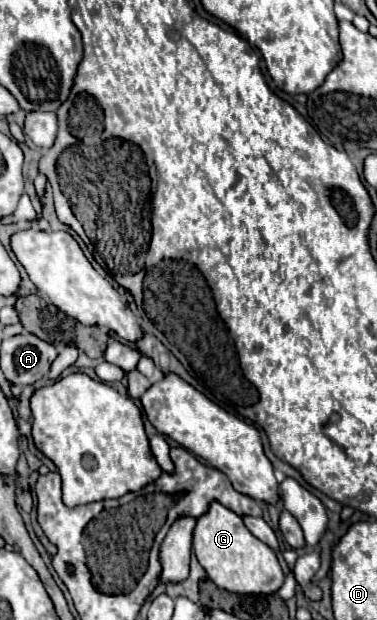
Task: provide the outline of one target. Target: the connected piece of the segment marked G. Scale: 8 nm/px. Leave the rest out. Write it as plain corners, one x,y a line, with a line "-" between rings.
212,504
210,510
198,518
192,548
208,578
218,588
238,594
276,594
284,584
286,576
276,552
248,532
242,518
222,504

